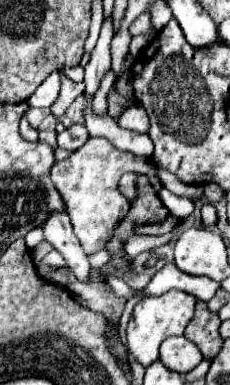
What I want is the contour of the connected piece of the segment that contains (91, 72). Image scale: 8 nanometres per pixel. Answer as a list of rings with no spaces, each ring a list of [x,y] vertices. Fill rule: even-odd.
[[[112,17],[104,19],[102,23],[102,31],[100,31],[100,37],[98,37],[98,43],[90,55],[90,61],[88,65],[84,67],[86,69],[86,77],[84,77],[84,83],[86,83],[86,97],[94,97],[96,89],[98,89],[98,83],[100,79],[104,77],[104,73],[110,69],[110,41],[114,37],[114,31],[112,31]]]

